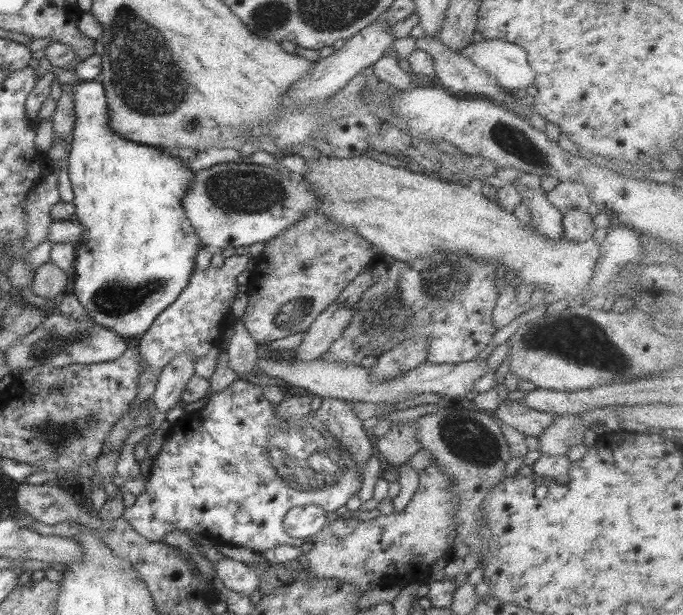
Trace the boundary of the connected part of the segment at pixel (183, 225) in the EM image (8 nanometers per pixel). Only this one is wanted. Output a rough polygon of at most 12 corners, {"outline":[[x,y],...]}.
{"outline":[[77,83],[71,294],[141,338],[203,246],[195,172],[113,133]]}

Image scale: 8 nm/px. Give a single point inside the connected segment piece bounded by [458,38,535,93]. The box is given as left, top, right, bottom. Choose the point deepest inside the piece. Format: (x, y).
(505, 62)

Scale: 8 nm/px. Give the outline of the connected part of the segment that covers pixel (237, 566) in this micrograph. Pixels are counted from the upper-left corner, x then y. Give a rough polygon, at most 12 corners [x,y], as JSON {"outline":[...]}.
{"outline":[[223,557],[213,577],[231,592],[249,597],[259,576],[242,562]]}

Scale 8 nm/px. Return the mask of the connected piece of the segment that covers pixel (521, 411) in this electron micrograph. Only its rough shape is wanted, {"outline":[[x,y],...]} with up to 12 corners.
{"outline":[[505,399],[492,415],[536,437],[559,415]]}

